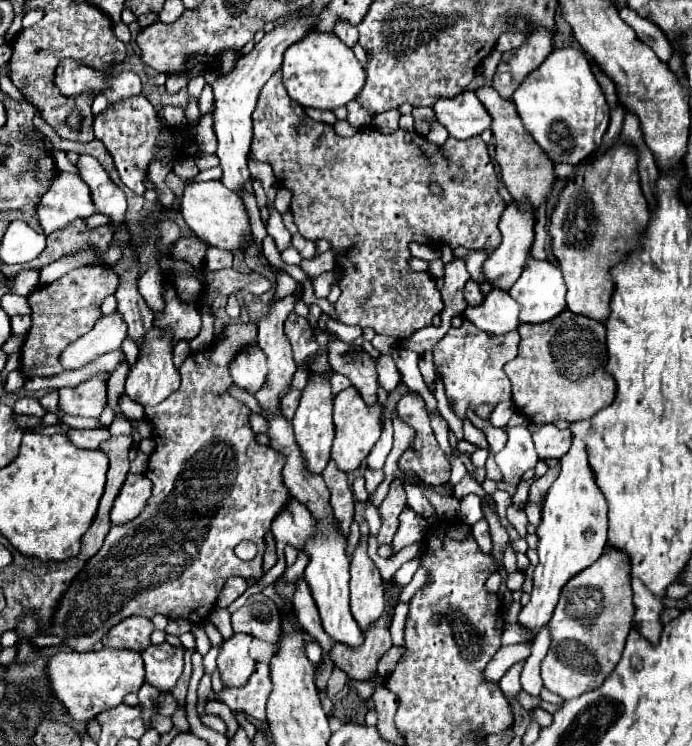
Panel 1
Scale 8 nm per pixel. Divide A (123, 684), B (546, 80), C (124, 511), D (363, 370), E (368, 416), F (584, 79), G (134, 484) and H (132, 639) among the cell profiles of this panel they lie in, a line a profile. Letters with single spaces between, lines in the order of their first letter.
A
B F
C G
D
E
H

